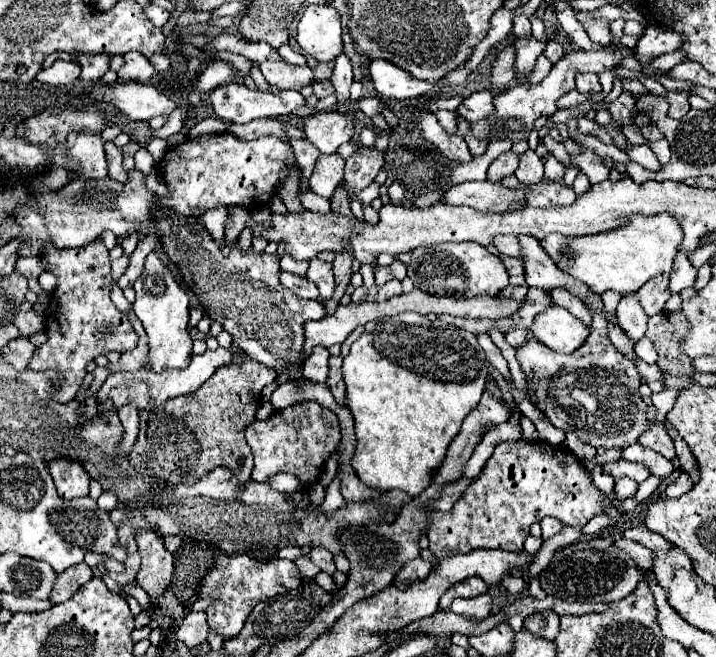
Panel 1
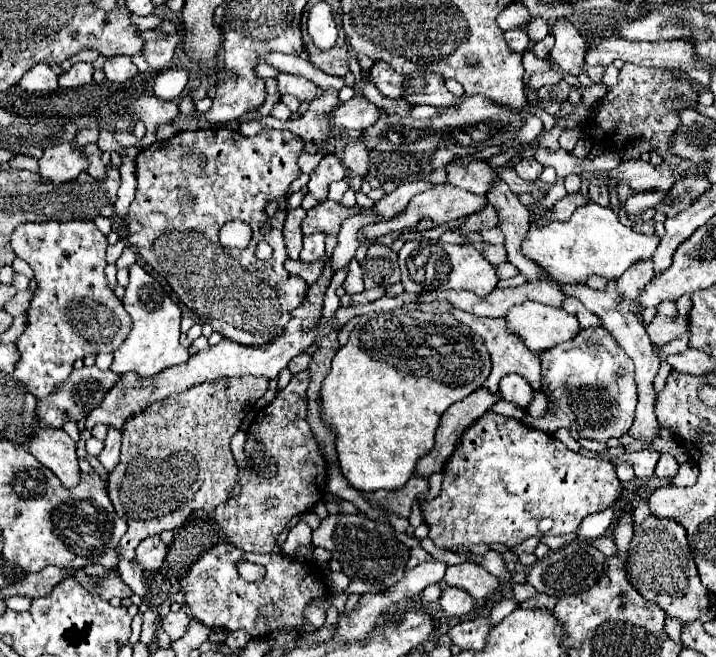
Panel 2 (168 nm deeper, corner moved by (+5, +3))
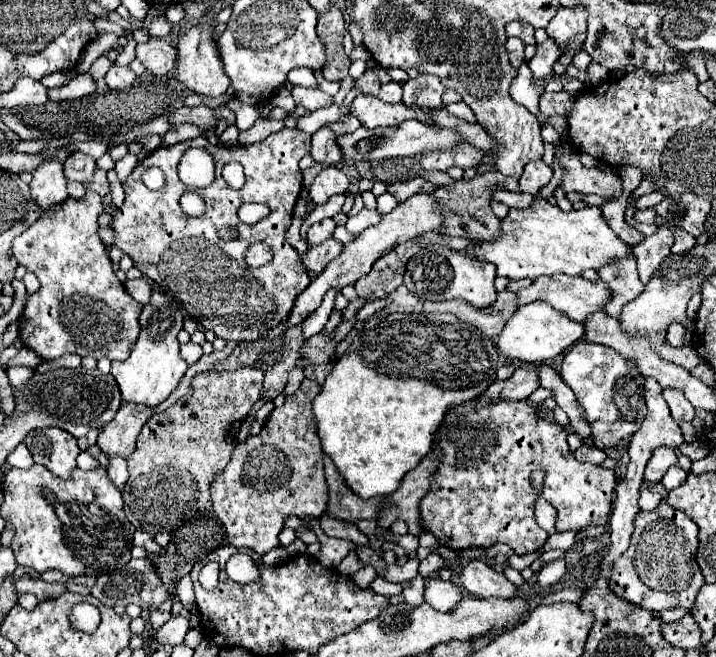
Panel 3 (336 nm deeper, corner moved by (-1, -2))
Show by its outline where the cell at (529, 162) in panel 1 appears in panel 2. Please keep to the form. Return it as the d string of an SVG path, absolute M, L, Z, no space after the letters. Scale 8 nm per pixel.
M521 158L521 160L515 164L515 172L517 172L519 178L535 182L535 180L539 178L539 174L543 172L543 166L541 166L535 158Z

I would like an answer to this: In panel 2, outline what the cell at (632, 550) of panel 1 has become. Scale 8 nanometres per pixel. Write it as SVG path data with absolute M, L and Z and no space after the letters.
M601 536L601 538L593 540L591 544L593 544L597 550L601 550L603 554L607 554L607 556L611 556L611 554L615 554L615 552L617 552L617 548L615 548L615 542L613 542L609 536Z

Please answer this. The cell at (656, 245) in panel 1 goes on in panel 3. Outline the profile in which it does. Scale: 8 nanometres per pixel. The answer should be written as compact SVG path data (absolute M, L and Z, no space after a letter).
M535 199L527 209L509 209L507 217L501 219L501 237L493 241L475 241L471 239L471 245L467 253L475 259L489 261L497 267L497 275L507 277L509 281L513 279L537 279L541 275L555 275L555 273L565 273L565 275L581 275L583 269L599 269L615 259L623 259L631 253L631 247L623 243L613 229L605 223L601 209L599 207L585 207L585 209L571 209L571 211L561 211L557 205L549 203L547 199Z

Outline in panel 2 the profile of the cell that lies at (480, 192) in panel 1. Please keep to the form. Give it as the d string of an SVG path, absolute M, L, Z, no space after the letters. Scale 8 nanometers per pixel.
M445 182L445 184L435 186L433 190L415 194L401 216L395 216L395 218L389 220L389 222L381 222L381 224L371 224L371 226L367 226L367 228L363 230L361 242L367 242L367 240L371 240L371 238L377 238L377 236L383 236L383 234L389 234L389 232L395 232L395 230L409 228L409 226L417 224L421 218L431 218L433 222L439 222L439 224L441 224L441 222L451 222L451 220L457 220L457 218L467 218L469 214L479 212L485 204L487 204L487 198L485 198L485 196L479 196L479 194L461 190L461 188Z

